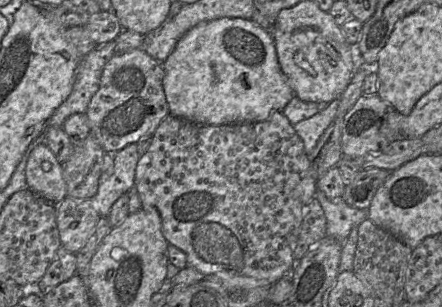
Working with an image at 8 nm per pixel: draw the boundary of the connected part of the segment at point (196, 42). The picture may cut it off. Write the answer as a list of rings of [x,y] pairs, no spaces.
[[[220,18],[196,25],[178,41],[163,68],[163,89],[169,115],[195,124],[216,126],[262,122],[274,112],[281,112],[295,97],[281,70],[272,32],[251,19]]]

